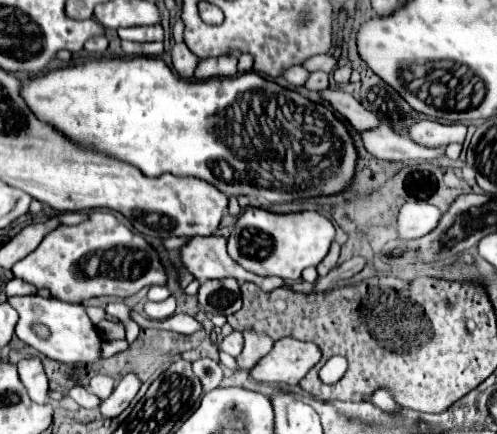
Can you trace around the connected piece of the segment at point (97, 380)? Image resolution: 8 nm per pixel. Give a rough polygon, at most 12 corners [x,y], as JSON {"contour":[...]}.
{"contour":[[96,375],[90,391],[106,399],[114,389],[114,379]]}

